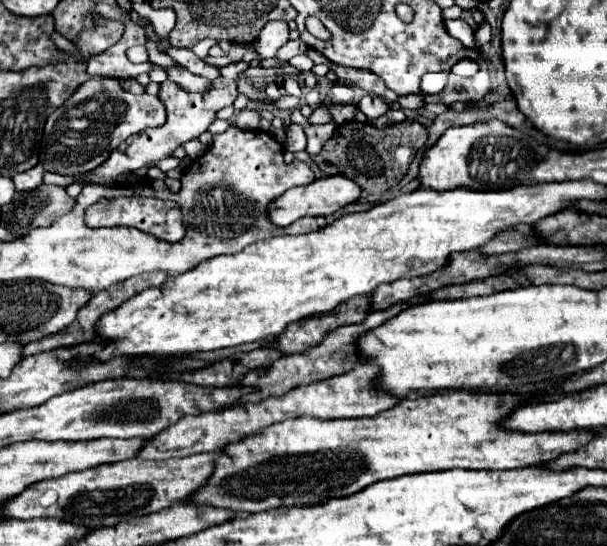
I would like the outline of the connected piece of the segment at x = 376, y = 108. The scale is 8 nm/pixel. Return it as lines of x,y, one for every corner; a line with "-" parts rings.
362,96
360,102
358,102
358,108
366,114
368,120
374,120
374,118
380,118
388,112
388,102
378,98
378,96

